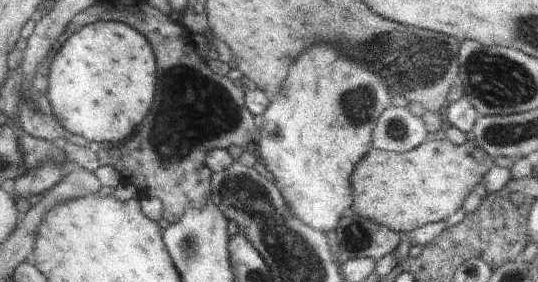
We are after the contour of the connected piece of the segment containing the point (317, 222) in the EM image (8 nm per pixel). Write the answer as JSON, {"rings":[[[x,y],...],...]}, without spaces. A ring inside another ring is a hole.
{"rings":[[[313,45],[309,47],[291,67],[289,67],[289,75],[287,75],[287,81],[285,81],[285,87],[281,91],[281,95],[277,97],[270,105],[267,110],[261,115],[261,125],[259,127],[259,138],[256,144],[256,154],[265,168],[271,175],[277,184],[276,187],[279,189],[281,198],[284,203],[289,207],[290,211],[308,227],[314,228],[316,231],[326,234],[328,231],[335,230],[341,215],[345,209],[349,209],[353,205],[353,187],[351,187],[351,173],[357,166],[357,163],[365,156],[365,153],[370,151],[371,144],[371,131],[375,128],[377,119],[383,114],[383,109],[390,107],[390,100],[395,95],[391,95],[391,91],[387,91],[387,85],[381,83],[381,79],[367,71],[367,69],[361,69],[357,63],[351,63],[347,59],[343,59],[331,45]]]}

